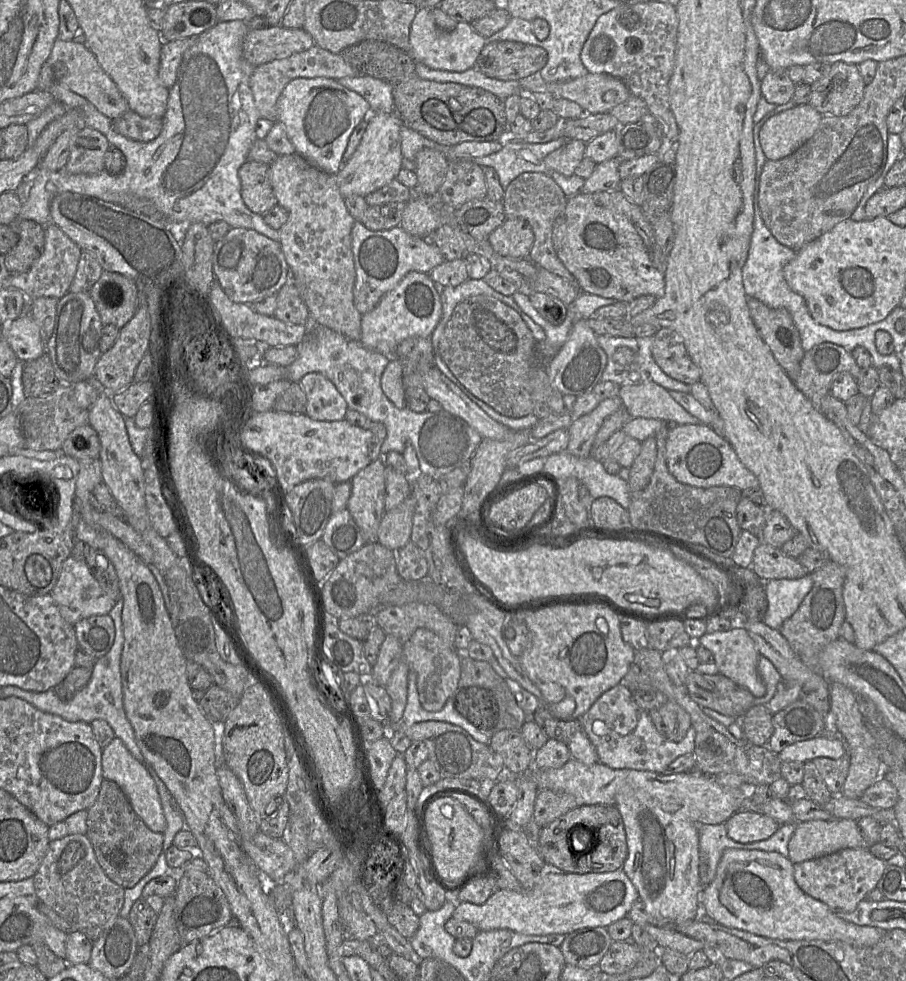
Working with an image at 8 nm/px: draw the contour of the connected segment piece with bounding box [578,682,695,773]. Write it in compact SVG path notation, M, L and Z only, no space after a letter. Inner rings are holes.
M621 682L603 693L578 720L596 749L599 763L611 769L664 773L678 757L694 753L695 729L692 726L680 742L666 739L654 726L650 712L636 704L632 693Z

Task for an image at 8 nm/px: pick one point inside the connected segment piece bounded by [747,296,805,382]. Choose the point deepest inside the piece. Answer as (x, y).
(777, 329)

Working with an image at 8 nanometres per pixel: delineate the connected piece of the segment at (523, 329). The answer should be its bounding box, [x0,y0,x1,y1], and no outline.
[431,294,566,420]

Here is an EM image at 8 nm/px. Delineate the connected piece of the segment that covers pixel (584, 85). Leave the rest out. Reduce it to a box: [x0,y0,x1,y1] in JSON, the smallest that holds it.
[520,73,631,114]

